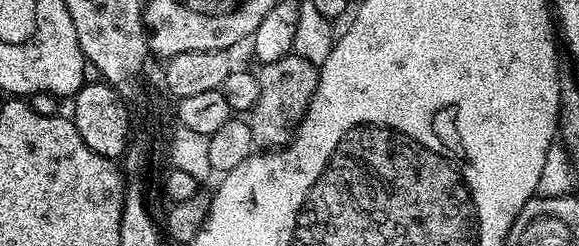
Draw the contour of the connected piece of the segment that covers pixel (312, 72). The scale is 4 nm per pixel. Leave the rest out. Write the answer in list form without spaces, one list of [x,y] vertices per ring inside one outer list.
[[[292,54],[256,69],[259,98],[247,114],[254,145],[261,150],[284,148],[293,139],[294,131],[309,109],[317,89],[318,65]]]

